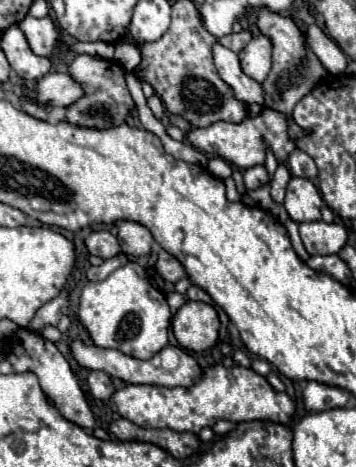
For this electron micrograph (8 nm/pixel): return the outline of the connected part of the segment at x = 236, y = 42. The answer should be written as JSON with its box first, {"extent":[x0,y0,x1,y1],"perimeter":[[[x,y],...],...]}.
{"extent":[219,30,251,52],"perimeter":[[[243,30],[243,32],[239,32],[239,34],[233,32],[233,34],[227,34],[227,36],[219,38],[219,44],[225,46],[225,48],[229,48],[229,50],[233,50],[233,52],[239,52],[249,40],[251,40],[251,32]]]}

